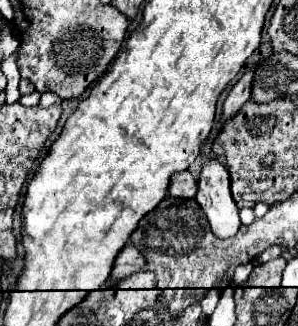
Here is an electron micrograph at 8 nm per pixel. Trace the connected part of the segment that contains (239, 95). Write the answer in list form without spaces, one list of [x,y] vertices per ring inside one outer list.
[[[254,69],[246,71],[240,81],[230,89],[226,101],[224,101],[224,113],[222,113],[222,121],[230,119],[232,115],[236,115],[240,111],[240,107],[250,99],[250,89],[252,89],[252,77],[254,77]]]

